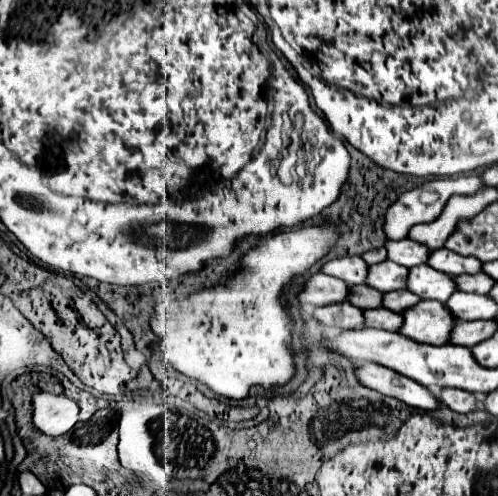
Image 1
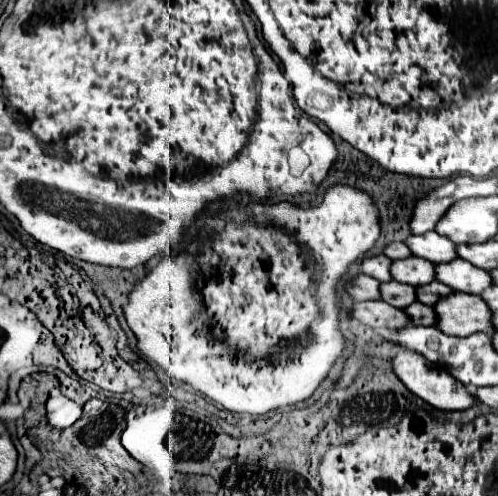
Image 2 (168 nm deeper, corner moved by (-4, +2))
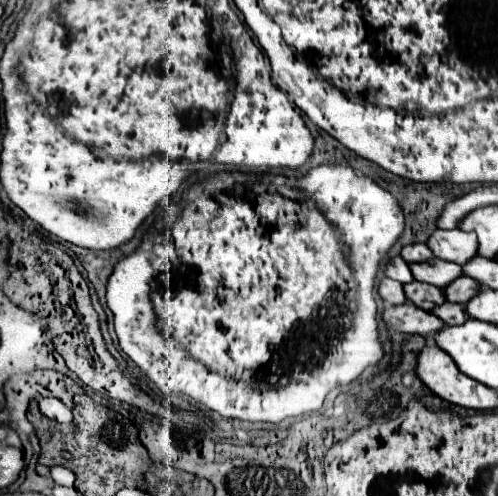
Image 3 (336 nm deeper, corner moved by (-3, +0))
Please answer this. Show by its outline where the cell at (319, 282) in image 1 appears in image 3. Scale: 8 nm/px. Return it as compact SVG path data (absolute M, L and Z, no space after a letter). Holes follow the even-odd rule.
M382 279L382 283L380 283L380 295L382 295L382 299L386 299L392 305L410 303L408 297L404 295L404 285L400 281L394 281L394 279Z

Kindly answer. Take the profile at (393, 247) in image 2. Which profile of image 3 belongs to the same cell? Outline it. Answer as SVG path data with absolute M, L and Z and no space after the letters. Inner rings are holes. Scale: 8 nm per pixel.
M416 243L416 245L406 245L406 247L402 249L402 257L404 257L408 263L422 263L422 261L432 259L434 253L428 249L428 245Z

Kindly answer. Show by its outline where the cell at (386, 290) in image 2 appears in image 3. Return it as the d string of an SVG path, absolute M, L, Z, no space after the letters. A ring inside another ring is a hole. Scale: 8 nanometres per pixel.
M412 281L408 285L404 285L406 297L420 309L432 311L436 305L444 303L444 289L436 287L436 285L428 285L428 283L420 283L420 281Z

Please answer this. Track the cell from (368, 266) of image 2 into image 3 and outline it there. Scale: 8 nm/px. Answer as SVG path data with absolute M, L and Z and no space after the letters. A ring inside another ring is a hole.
M400 255L394 257L394 259L388 263L388 267L386 267L386 275L388 275L390 279L400 281L400 283L410 283L410 281L414 281L412 271L410 271L410 265L408 265Z

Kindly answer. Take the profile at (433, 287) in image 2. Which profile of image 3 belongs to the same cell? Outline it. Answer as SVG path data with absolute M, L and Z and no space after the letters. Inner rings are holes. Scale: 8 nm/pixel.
M458 277L456 281L452 281L444 293L446 299L452 303L468 303L472 299L472 295L476 295L480 291L480 283L472 281L472 277Z

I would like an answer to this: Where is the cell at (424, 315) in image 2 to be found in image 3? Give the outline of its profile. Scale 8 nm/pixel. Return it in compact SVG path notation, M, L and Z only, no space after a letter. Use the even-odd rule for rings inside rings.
M450 301L432 309L432 313L438 315L440 319L444 319L446 325L462 325L464 321L468 321L468 313L464 313L464 305L450 303Z

